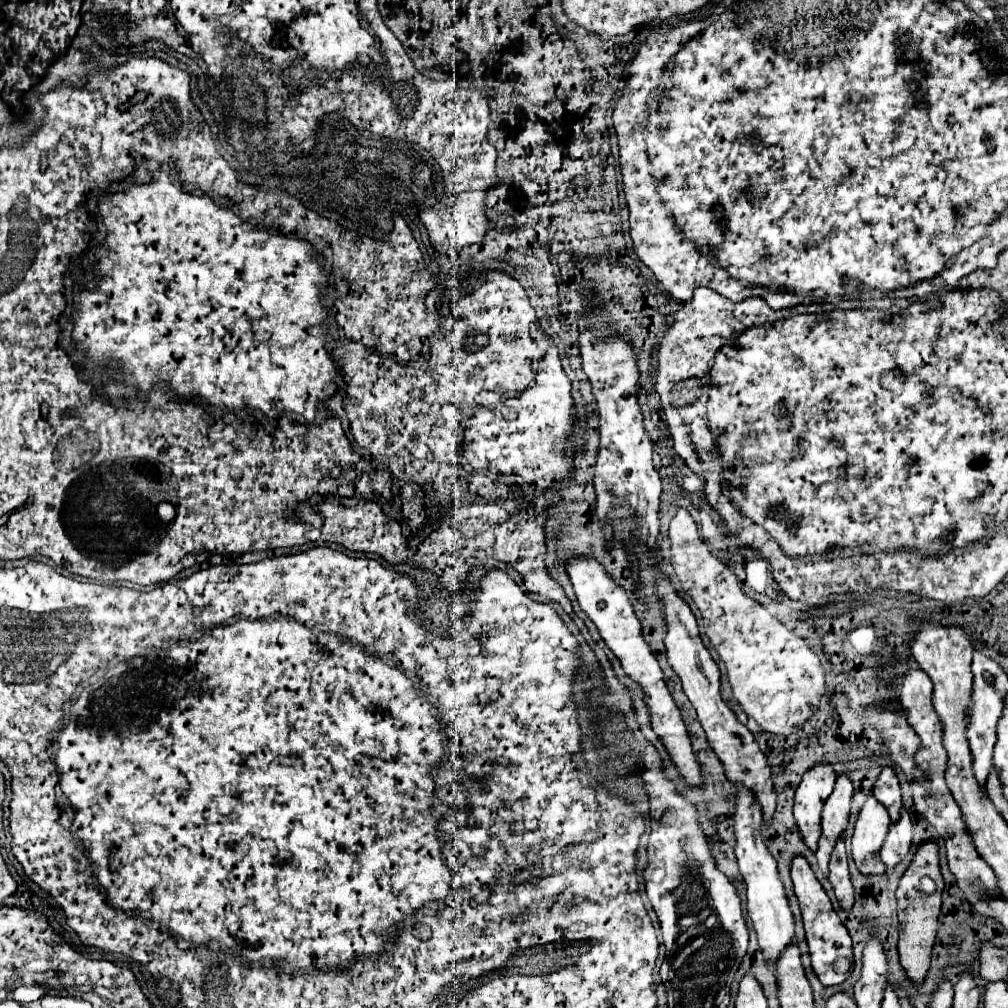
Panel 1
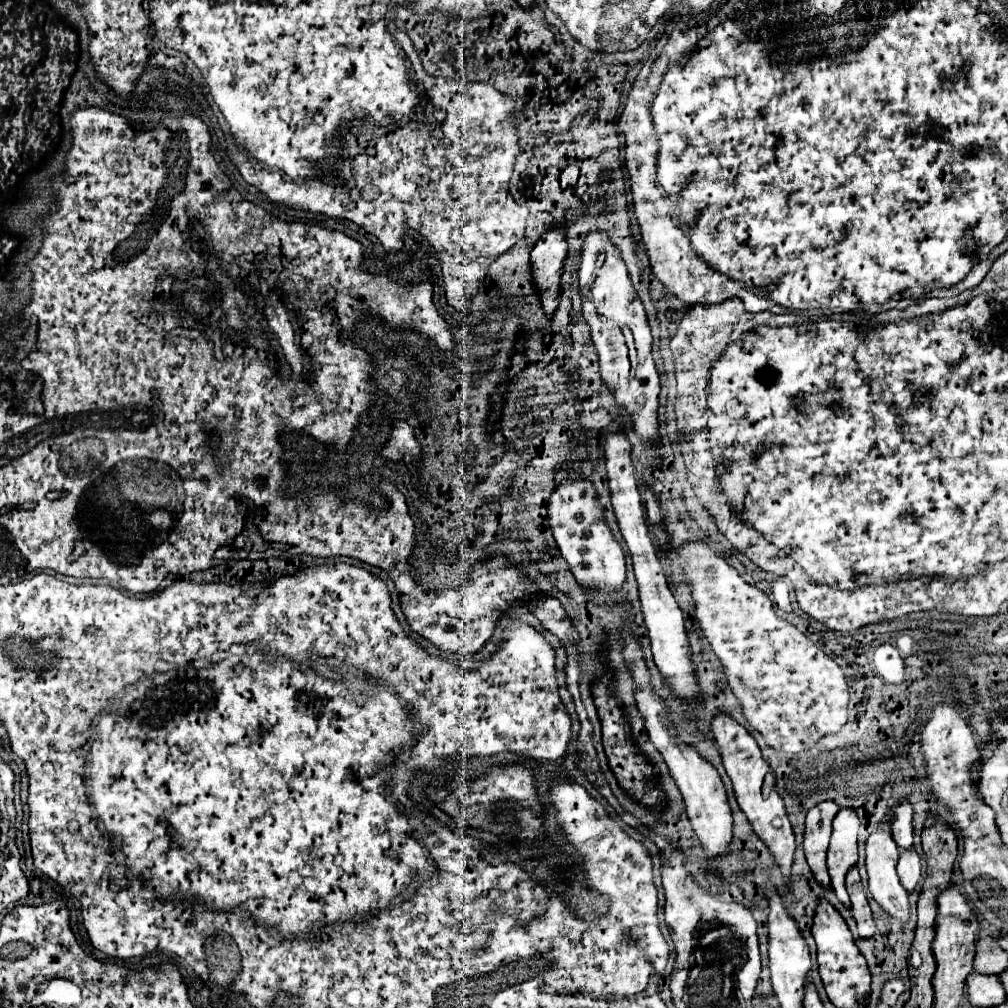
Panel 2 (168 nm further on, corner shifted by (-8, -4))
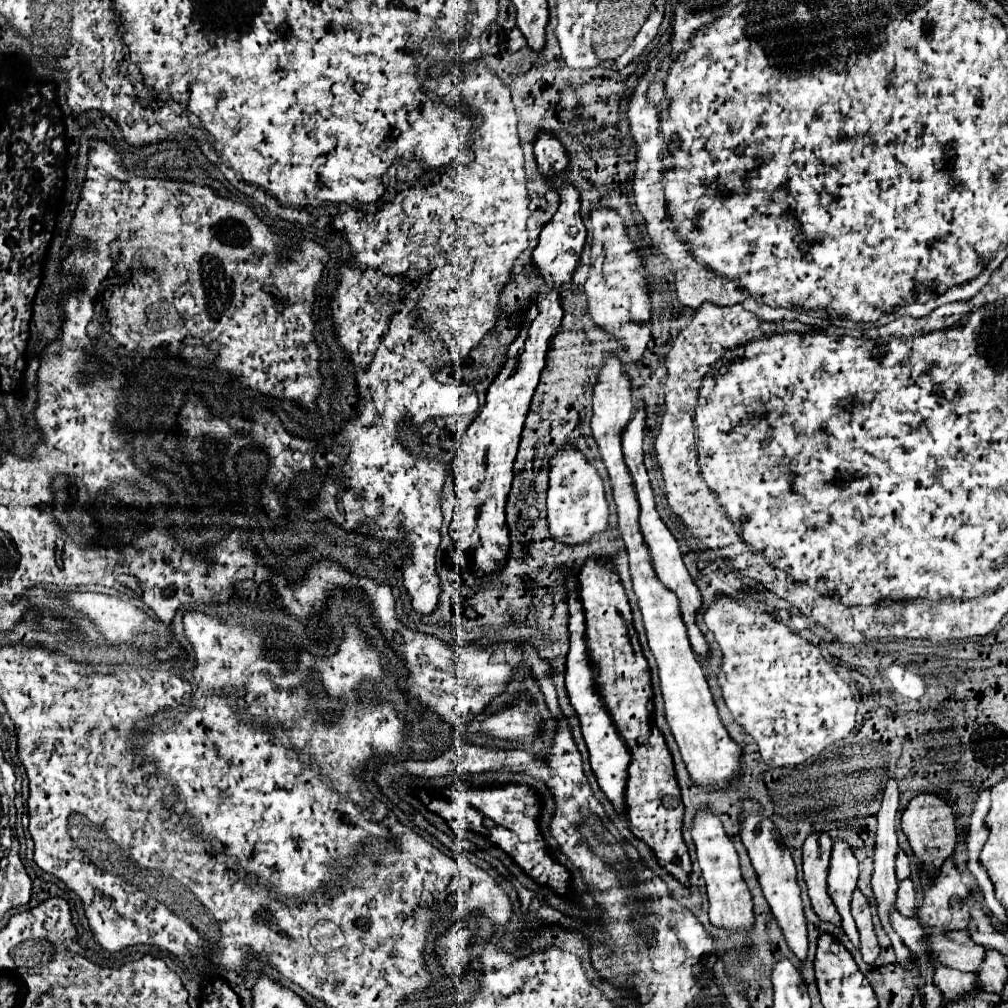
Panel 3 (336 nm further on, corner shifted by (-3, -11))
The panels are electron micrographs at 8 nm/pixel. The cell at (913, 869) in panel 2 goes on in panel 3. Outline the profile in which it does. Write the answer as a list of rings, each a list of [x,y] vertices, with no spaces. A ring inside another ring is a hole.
[[[905,879],[899,883],[897,891],[897,911],[905,917],[915,917],[915,887],[911,879]]]

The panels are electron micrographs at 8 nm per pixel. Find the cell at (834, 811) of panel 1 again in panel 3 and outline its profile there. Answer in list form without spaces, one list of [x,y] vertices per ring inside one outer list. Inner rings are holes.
[[[835,841],[833,853],[831,853],[831,869],[827,877],[829,895],[839,915],[843,917],[841,927],[845,935],[859,949],[859,933],[851,915],[851,895],[857,889],[857,879],[859,879],[859,867],[857,867],[857,859],[853,857],[851,847],[845,841]]]

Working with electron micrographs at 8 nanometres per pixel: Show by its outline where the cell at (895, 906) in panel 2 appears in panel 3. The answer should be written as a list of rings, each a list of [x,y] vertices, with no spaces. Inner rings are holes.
[[[897,909],[891,913],[891,923],[893,929],[899,933],[899,937],[905,941],[905,945],[915,953],[915,955],[927,955],[927,949],[939,957],[939,963],[957,971],[977,971],[979,965],[983,963],[985,949],[969,937],[967,931],[957,931],[957,929],[923,929],[921,921],[915,917],[903,917]]]

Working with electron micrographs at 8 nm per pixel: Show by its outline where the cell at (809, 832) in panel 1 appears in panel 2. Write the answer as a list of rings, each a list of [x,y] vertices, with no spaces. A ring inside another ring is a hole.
[[[832,800],[818,802],[806,814],[806,832],[804,832],[804,852],[806,862],[812,868],[816,880],[824,886],[830,884],[830,876],[826,870],[826,850],[832,832],[832,818],[836,816],[838,806]]]

